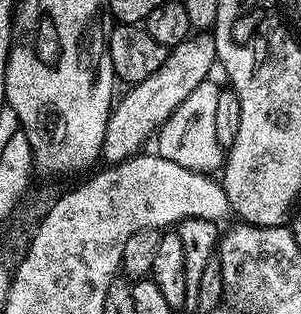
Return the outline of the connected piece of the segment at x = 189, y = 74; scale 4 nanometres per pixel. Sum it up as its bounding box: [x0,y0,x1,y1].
[100,33,216,164]

